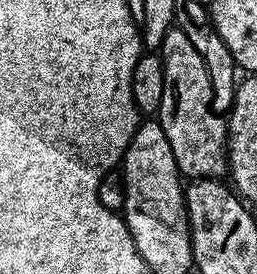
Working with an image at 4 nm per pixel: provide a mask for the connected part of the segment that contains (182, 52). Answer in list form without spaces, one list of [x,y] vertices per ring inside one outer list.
[[[172,28],[163,38],[159,49],[163,60],[163,104],[159,111],[159,121],[163,132],[167,132],[167,141],[171,144],[171,152],[175,152],[175,164],[186,179],[226,177],[229,169],[229,128],[226,119],[213,110],[213,92],[211,76],[208,75],[207,64],[198,49],[191,44],[187,33]]]

